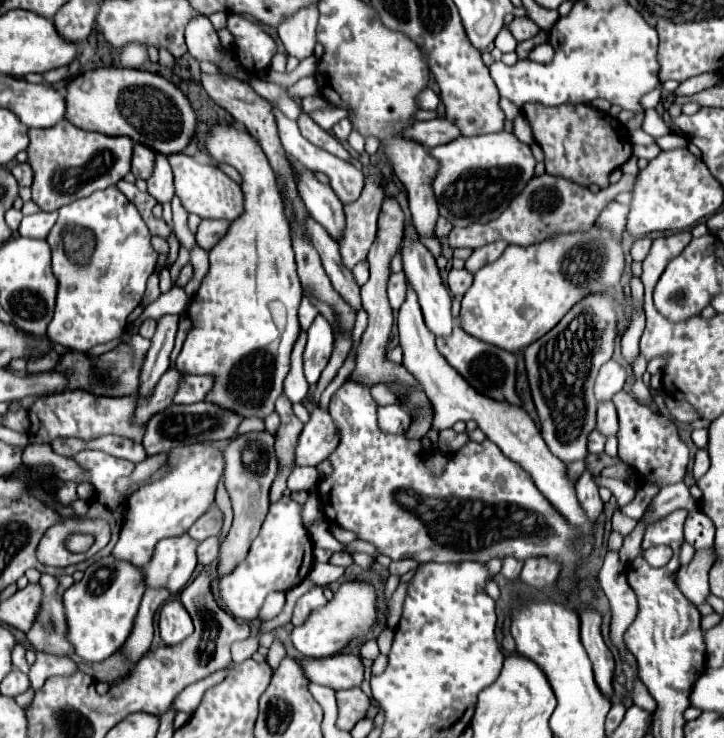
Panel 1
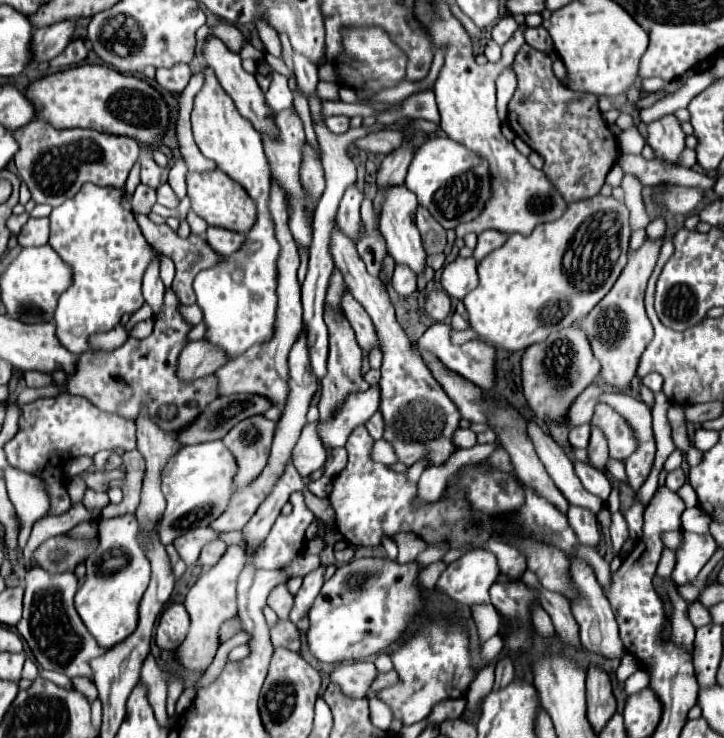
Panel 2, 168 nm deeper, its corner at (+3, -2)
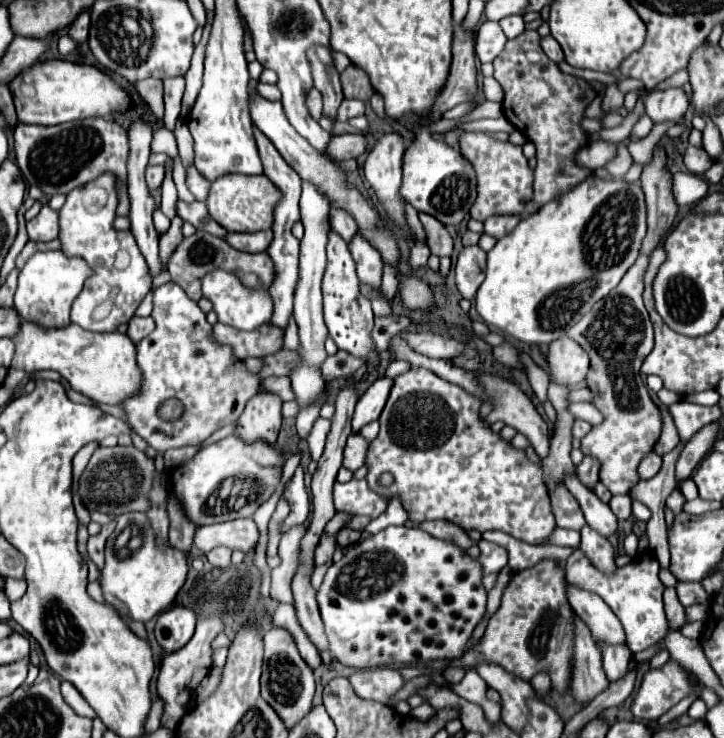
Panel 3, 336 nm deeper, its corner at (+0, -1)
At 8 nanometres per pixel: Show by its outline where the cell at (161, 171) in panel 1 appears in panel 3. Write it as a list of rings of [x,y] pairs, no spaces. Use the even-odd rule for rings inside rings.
[[[177,201],[175,209],[177,209],[177,215],[179,215],[183,221],[189,221],[195,229],[207,231],[207,233],[217,235],[217,237],[225,237],[227,231],[225,231],[221,225],[217,225],[217,221],[213,221],[213,219],[209,217],[205,203],[201,203],[201,201],[195,201],[195,203]]]

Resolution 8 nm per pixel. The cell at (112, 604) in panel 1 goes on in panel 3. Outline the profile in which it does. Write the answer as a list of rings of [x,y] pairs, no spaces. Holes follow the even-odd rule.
[[[123,513],[117,517],[117,527],[109,535],[105,545],[105,565],[99,577],[99,585],[103,591],[105,605],[113,607],[121,619],[147,623],[159,611],[167,609],[175,599],[177,591],[185,583],[187,577],[187,561],[185,555],[173,547],[167,553],[157,551],[153,545],[153,531],[145,513]],[[119,535],[129,535],[127,545],[115,547]]]

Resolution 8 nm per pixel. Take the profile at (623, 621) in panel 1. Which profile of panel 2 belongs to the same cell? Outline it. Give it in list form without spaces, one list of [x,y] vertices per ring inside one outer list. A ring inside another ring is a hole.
[[[614,512],[614,514],[612,514],[610,536],[612,536],[612,546],[614,546],[614,552],[618,552],[618,550],[622,548],[622,544],[626,542],[626,538],[628,538],[628,526],[626,526],[626,520],[624,520],[622,512]]]

